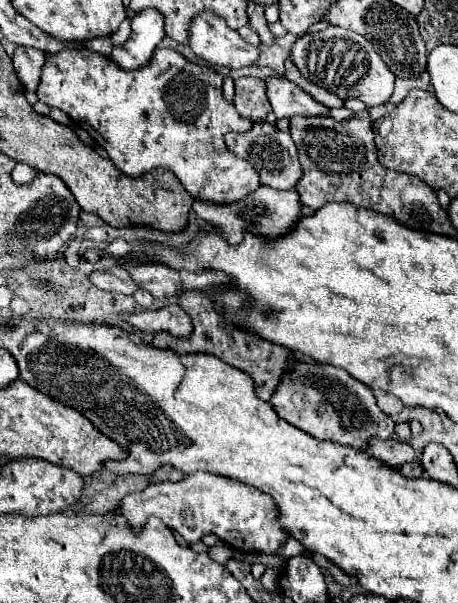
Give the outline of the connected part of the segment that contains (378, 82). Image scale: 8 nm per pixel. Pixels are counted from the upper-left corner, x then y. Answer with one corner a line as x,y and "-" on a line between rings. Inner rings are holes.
329,26
323,32
305,34
303,38
297,38
297,42
293,44
291,58
295,66
301,70
303,78
337,94
343,100
359,98
367,106
381,106
393,94
395,76
385,66
385,62
375,52
375,48
363,36
351,30

